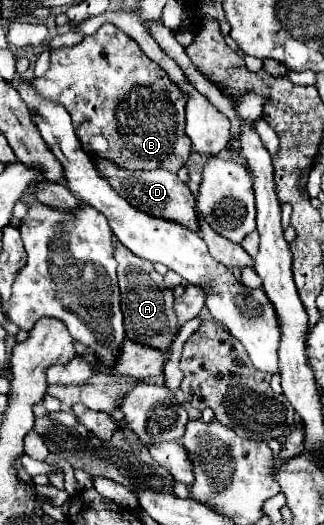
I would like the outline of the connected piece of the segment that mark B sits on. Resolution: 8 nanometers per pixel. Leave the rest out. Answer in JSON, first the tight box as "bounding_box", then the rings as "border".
{"bounding_box":[34,23,192,173],"border":[[[104,23],[94,35],[84,37],[84,41],[78,45],[52,49],[50,67],[34,81],[34,87],[38,87],[42,97],[54,99],[70,111],[78,139],[82,139],[82,149],[86,153],[108,159],[122,169],[168,169],[178,173],[178,169],[186,165],[192,153],[192,143],[184,133],[186,95],[182,95],[182,91],[178,91],[178,87],[166,79],[166,73],[156,63],[150,63],[150,59],[142,55],[142,49],[138,43],[134,43],[132,37],[110,23]]]}

